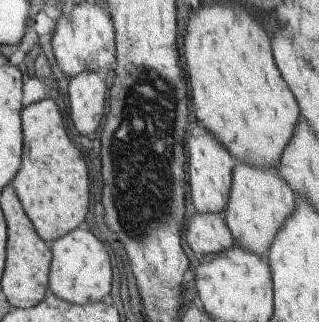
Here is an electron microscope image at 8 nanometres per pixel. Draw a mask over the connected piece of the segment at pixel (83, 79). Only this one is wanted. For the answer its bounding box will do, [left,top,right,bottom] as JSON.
[68,72,106,136]

